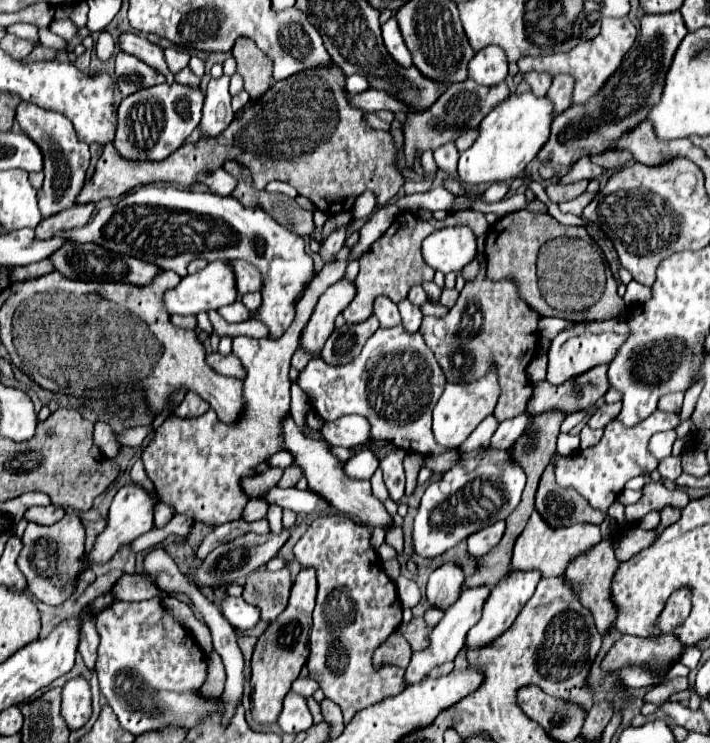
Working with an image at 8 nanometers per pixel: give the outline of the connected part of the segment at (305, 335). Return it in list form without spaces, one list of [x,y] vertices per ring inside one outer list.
[[[341,279],[327,287],[327,291],[321,295],[311,319],[301,331],[299,345],[307,353],[321,353],[325,341],[333,333],[335,317],[353,301],[355,287],[351,281]]]

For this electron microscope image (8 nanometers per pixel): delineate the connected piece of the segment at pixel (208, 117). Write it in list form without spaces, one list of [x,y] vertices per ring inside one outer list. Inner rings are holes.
[[[221,75],[219,79],[211,77],[205,93],[203,119],[201,119],[203,137],[219,135],[229,125],[231,119],[233,119],[233,109],[231,109],[229,77],[227,75]]]

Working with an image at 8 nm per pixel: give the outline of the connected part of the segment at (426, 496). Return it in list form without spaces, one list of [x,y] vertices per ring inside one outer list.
[[[485,449],[471,459],[461,459],[439,481],[433,481],[421,497],[413,525],[413,547],[421,557],[435,557],[455,547],[471,533],[507,519],[521,501],[525,471],[509,451]]]

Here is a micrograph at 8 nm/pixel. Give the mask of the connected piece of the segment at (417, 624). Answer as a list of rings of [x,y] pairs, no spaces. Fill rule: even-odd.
[[[415,617],[415,619],[411,619],[409,623],[403,623],[399,629],[401,629],[401,633],[405,635],[405,639],[411,643],[413,651],[417,651],[419,647],[425,647],[425,635],[431,631],[431,629],[425,625],[423,617]]]

